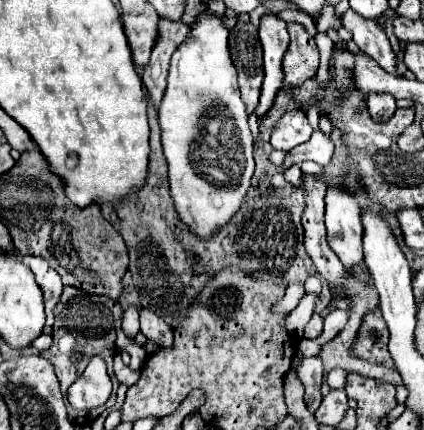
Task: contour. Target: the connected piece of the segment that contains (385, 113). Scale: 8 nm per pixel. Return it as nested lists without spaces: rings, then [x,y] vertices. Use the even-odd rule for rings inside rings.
[[[370,95],[368,97],[368,113],[378,123],[384,123],[386,119],[390,119],[396,109],[398,109],[396,99],[392,95]]]

